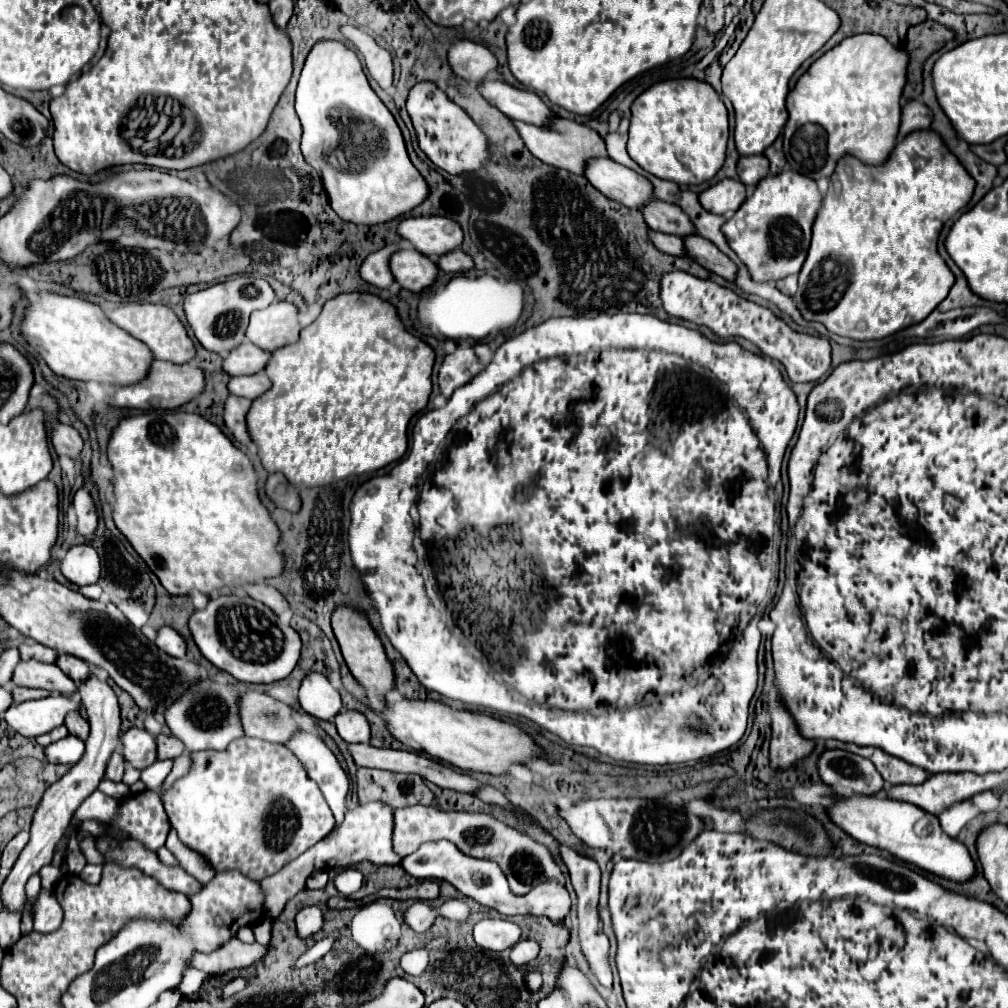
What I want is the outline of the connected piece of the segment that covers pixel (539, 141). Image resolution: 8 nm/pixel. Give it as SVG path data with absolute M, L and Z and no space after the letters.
M552 118L550 124L546 126L534 126L534 124L524 124L520 120L512 120L514 128L518 130L520 138L524 140L526 148L542 162L552 164L556 168L564 168L568 172L574 174L584 174L584 162L592 156L608 156L606 154L606 144L604 140L590 130L584 124L576 124L572 120L564 120L564 118Z

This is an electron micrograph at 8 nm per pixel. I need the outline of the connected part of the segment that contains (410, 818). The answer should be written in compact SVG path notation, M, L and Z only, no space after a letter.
M410 806L394 812L394 820L394 850L402 858L412 854L422 842L444 838L454 842L468 856L496 862L504 870L514 894L528 894L532 888L536 888L536 884L542 884L544 880L556 880L558 884L566 882L560 866L544 844L534 842L524 832L500 822L490 814L454 810L446 812L434 806Z

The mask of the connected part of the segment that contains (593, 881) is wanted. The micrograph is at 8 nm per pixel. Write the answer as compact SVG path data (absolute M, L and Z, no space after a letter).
M560 846L560 852L562 852L562 860L566 862L568 866L568 872L570 872L570 880L572 880L572 886L576 890L576 896L578 896L578 904L576 904L576 918L578 918L578 928L580 928L580 946L582 946L582 954L586 956L586 962L588 962L588 968L590 968L590 974L596 978L596 982L604 988L612 988L612 972L610 972L610 966L608 966L608 938L604 936L604 932L600 930L602 928L602 922L598 918L598 896L600 896L600 868L594 860L588 860L586 856L580 856L576 854L572 848L566 848L566 846Z

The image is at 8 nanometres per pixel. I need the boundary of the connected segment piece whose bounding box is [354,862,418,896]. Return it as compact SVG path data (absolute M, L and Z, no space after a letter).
M360 862L354 868L364 874L364 886L360 890L360 896L374 894L380 888L402 888L418 882L402 866L376 866L372 862Z

